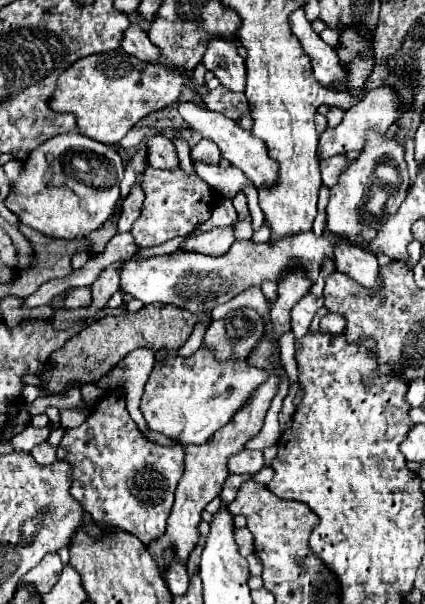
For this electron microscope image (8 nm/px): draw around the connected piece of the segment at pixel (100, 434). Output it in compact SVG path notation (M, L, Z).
M120 390L104 396L82 426L68 430L62 446L68 450L66 460L74 466L70 494L98 520L104 532L124 530L146 546L164 536L174 490L184 472L184 450L182 446L164 448L146 440L130 418Z

